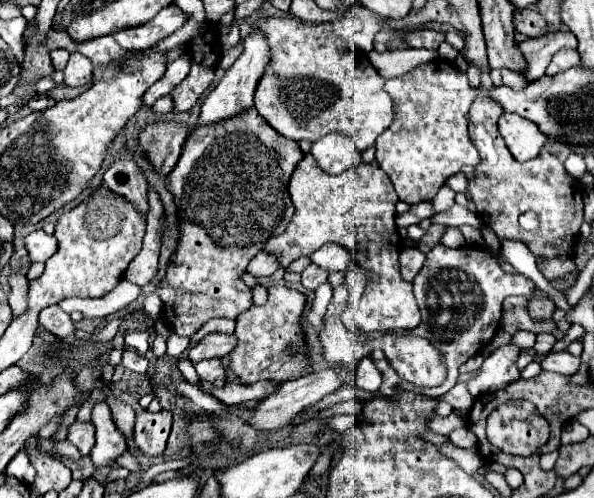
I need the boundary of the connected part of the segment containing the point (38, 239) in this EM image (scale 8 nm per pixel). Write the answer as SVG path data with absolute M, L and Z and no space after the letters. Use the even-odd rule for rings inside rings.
M34 230L26 236L26 250L32 262L46 262L56 252L56 238L44 230Z

